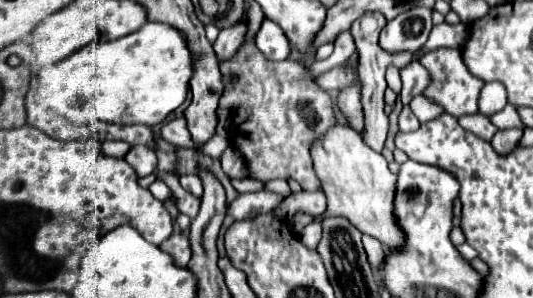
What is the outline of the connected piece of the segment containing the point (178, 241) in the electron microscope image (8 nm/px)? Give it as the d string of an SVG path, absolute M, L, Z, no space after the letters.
M181 232L181 234L171 234L169 240L165 240L161 246L159 246L163 252L167 252L169 256L173 256L173 262L181 268L187 266L189 258L191 258L191 248L189 248L189 240L187 240L187 234Z

